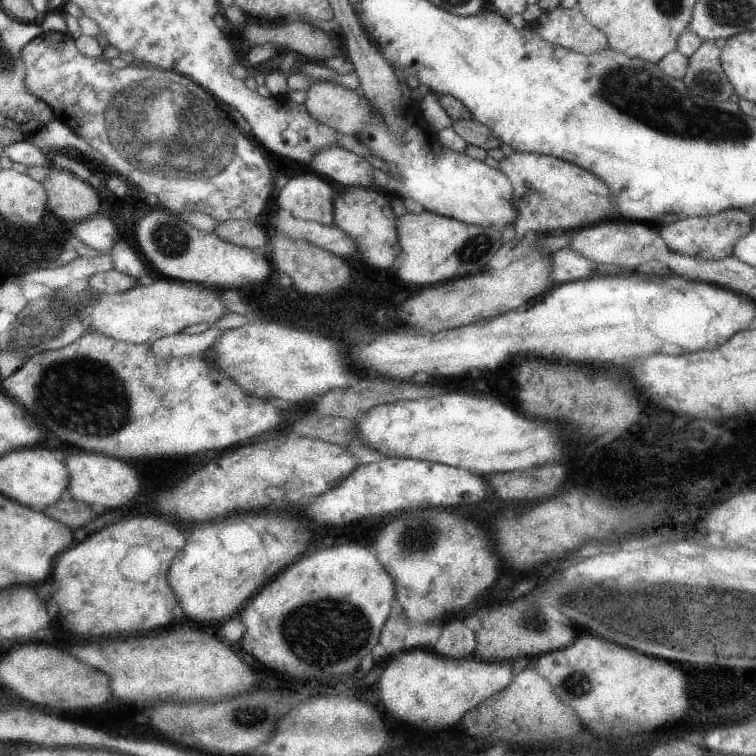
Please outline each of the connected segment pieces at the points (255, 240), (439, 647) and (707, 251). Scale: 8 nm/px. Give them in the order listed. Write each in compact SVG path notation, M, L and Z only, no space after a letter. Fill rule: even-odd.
M229 220L221 222L214 230L223 242L228 242L240 247L247 247L254 251L261 251L267 244L268 230L257 222L243 220Z
M448 618L442 625L441 636L430 649L441 656L464 659L474 655L477 644L474 632L467 628L461 618Z
M724 210L711 216L679 217L675 222L665 223L658 234L674 253L699 258L717 260L731 255L737 238L749 234L753 222L752 213L744 210Z

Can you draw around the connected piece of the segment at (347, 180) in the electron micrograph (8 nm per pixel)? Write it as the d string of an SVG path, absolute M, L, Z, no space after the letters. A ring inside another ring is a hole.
M329 146L323 150L315 150L311 154L309 168L324 179L341 186L376 187L372 178L373 166L363 157L342 147Z

